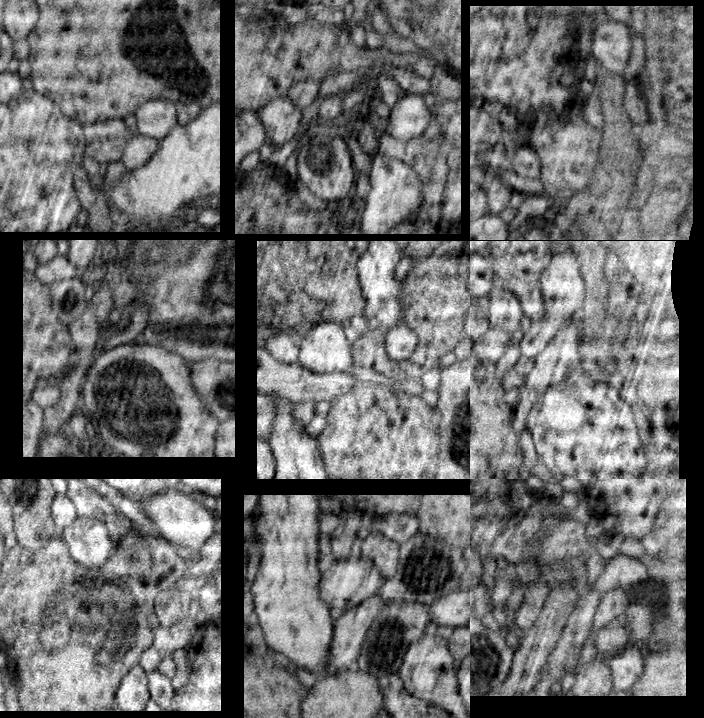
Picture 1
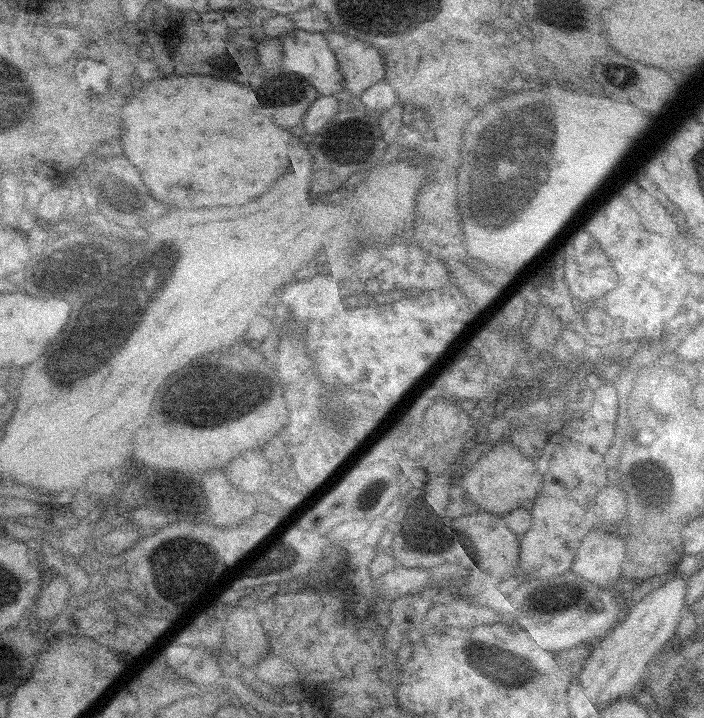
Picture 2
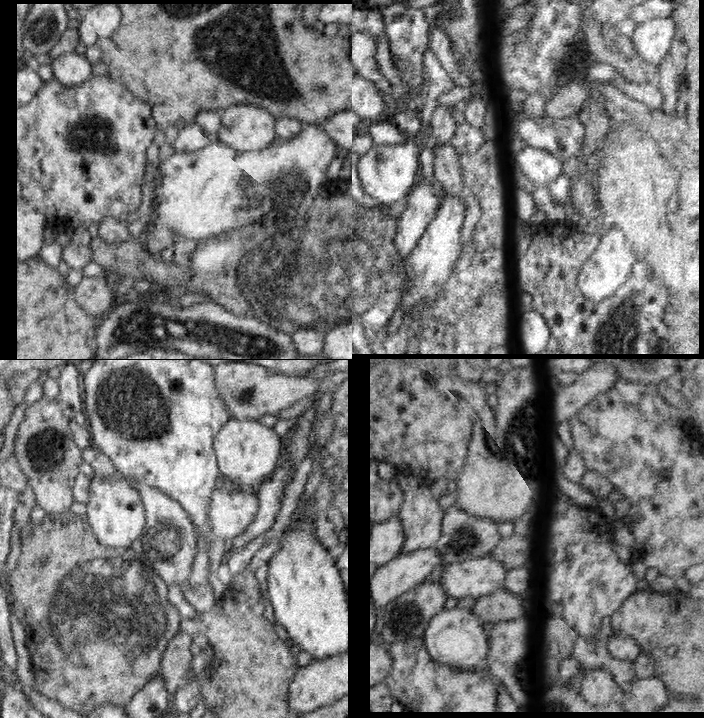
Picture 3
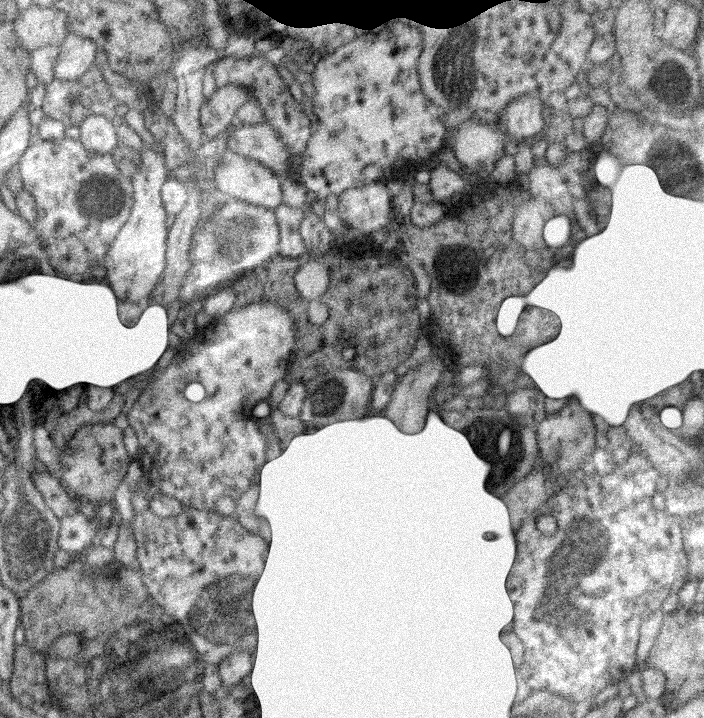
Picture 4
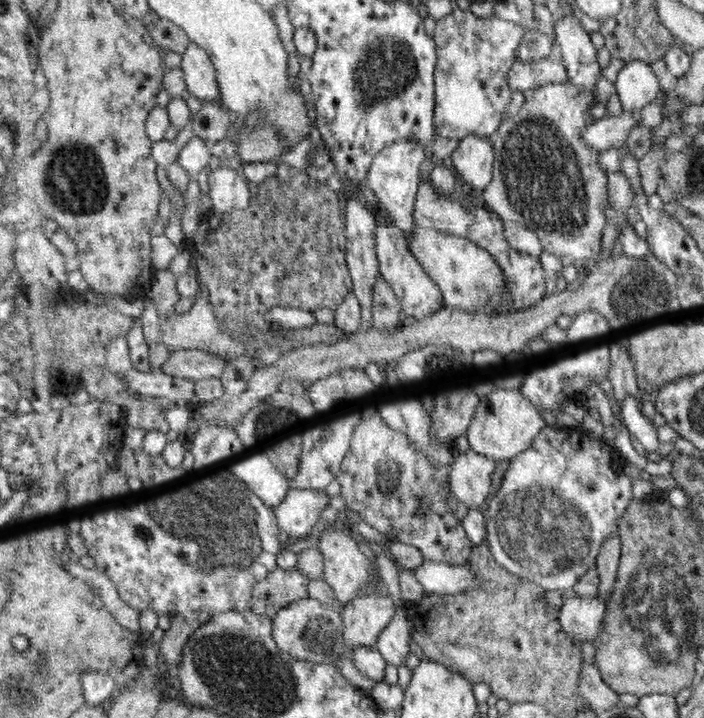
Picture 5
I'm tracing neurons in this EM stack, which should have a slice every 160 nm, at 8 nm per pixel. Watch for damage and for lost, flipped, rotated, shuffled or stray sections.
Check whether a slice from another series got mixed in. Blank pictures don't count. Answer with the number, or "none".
2

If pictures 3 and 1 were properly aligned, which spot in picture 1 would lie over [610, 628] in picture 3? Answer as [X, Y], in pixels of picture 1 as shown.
[587, 596]

